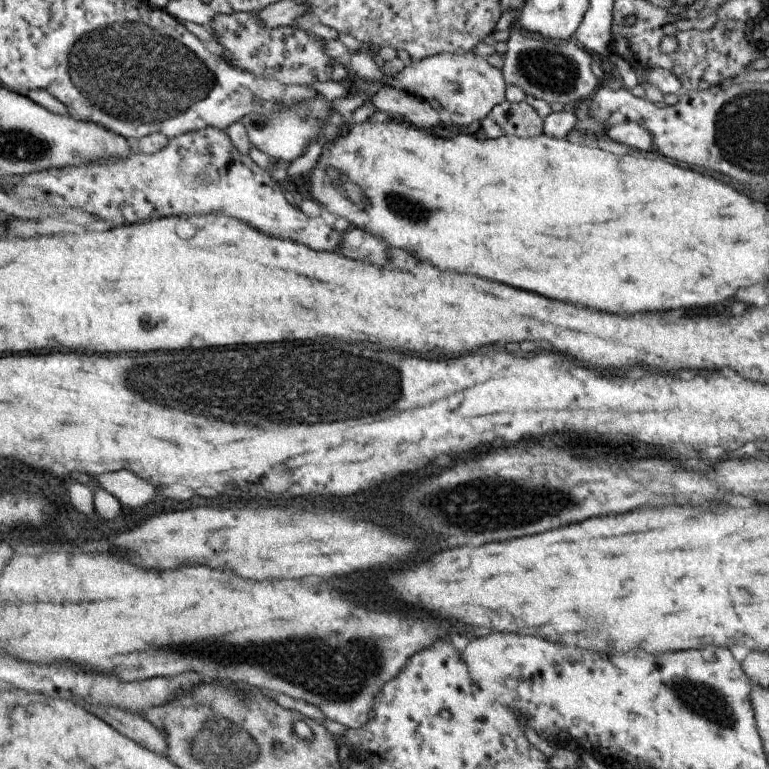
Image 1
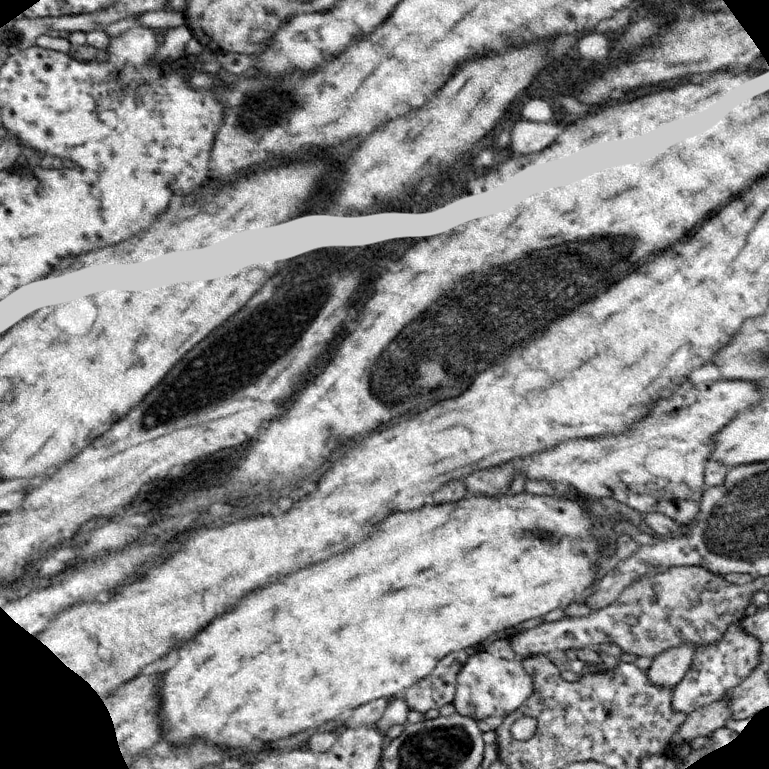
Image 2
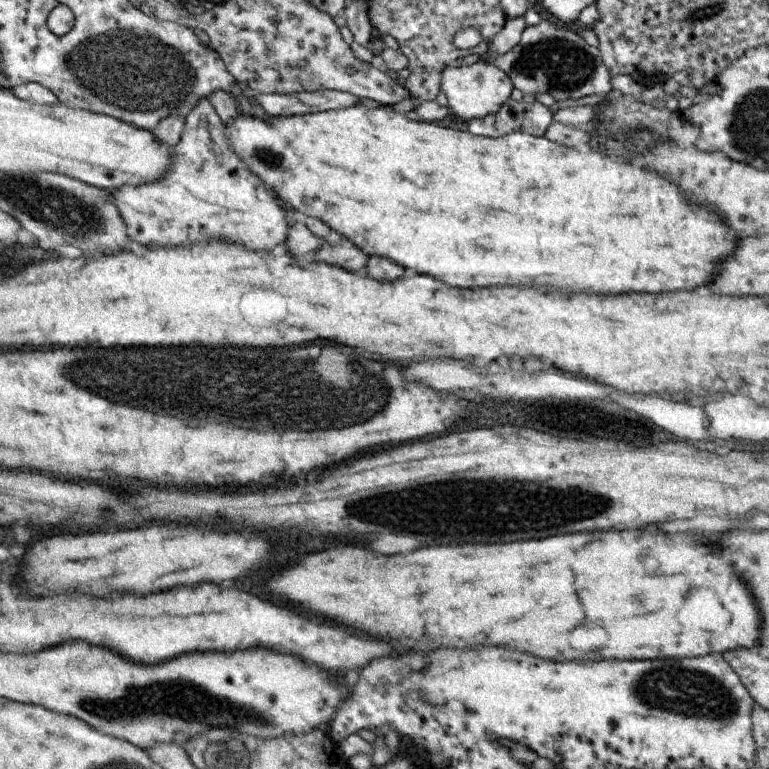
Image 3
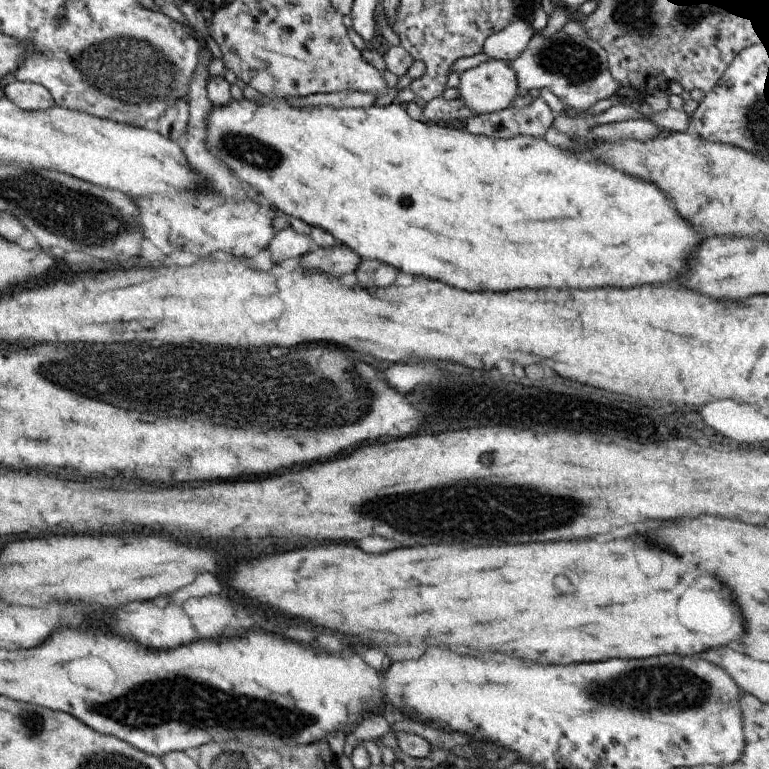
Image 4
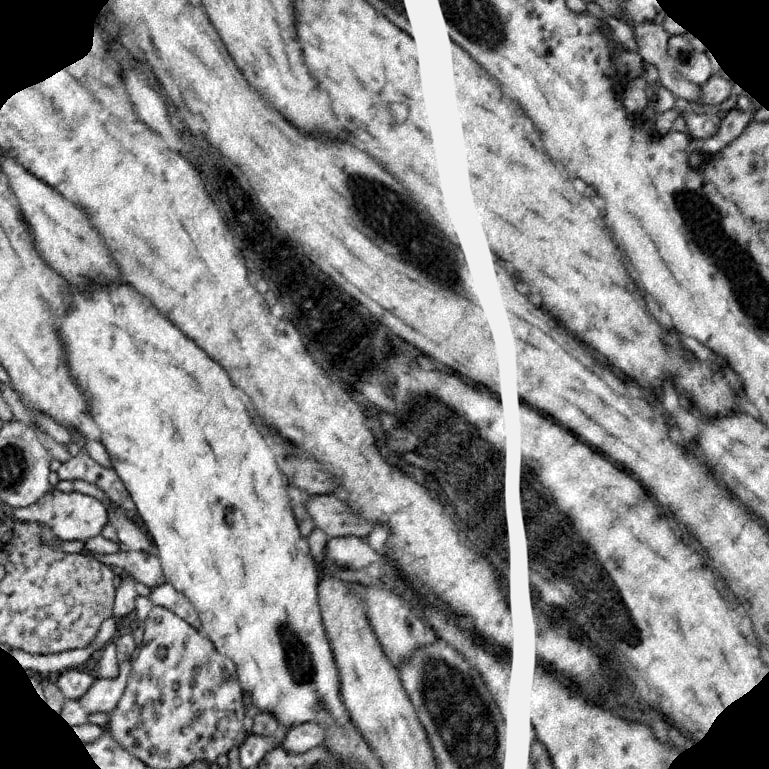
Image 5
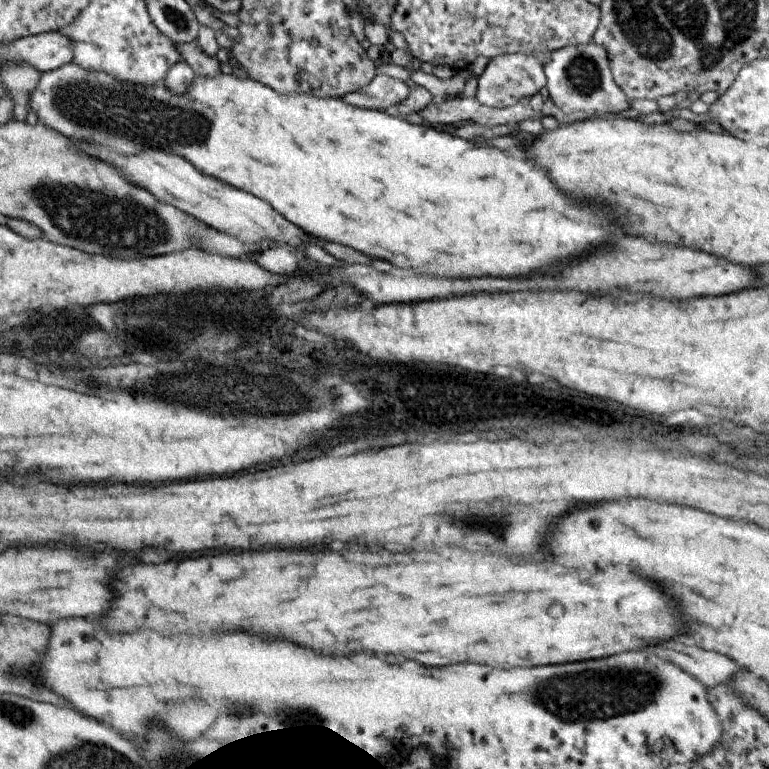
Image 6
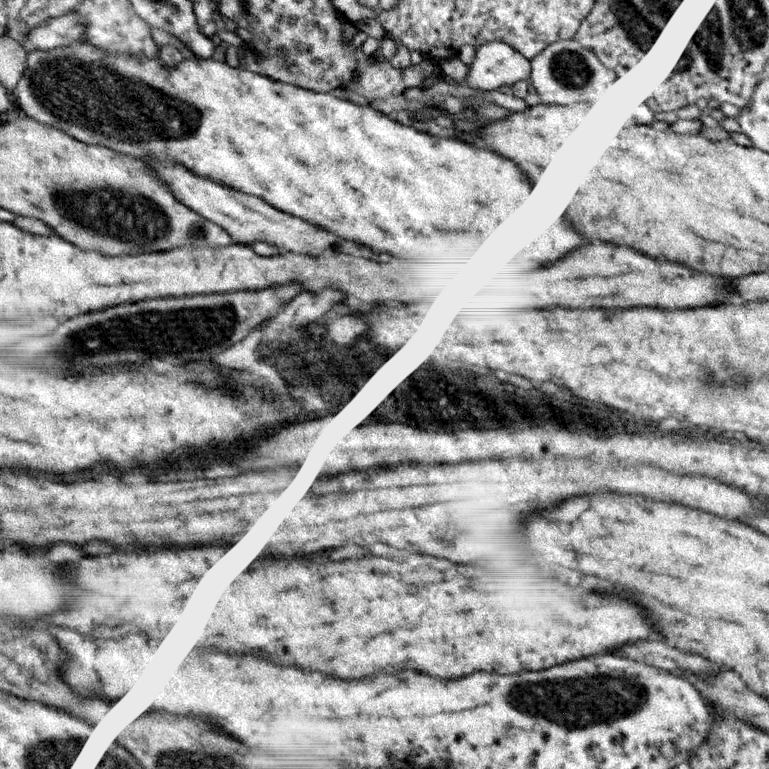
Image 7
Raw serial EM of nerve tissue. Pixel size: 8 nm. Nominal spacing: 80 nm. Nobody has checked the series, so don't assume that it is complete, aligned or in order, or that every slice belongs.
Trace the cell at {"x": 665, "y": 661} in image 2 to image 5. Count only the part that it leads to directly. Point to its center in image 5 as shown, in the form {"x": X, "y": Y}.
{"x": 103, "y": 694}

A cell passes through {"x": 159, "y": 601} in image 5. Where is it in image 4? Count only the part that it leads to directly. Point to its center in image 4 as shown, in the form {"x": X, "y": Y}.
{"x": 349, "y": 99}

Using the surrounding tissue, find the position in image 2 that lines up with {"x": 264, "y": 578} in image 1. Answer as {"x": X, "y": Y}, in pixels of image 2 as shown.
{"x": 368, "y": 141}

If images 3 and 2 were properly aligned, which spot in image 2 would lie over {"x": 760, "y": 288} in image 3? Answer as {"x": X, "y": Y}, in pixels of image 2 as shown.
{"x": 135, "y": 689}

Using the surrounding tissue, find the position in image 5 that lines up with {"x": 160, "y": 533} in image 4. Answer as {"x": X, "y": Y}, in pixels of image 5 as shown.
{"x": 667, "y": 439}

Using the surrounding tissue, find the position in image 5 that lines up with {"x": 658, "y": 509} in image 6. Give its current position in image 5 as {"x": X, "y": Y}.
{"x": 268, "y": 104}

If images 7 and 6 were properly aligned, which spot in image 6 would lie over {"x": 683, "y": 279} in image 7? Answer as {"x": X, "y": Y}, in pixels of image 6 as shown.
{"x": 668, "y": 267}

